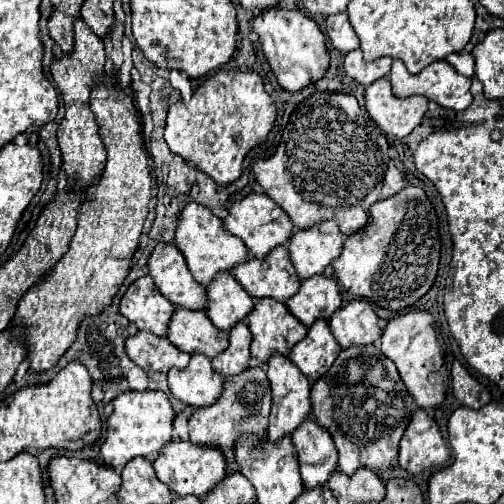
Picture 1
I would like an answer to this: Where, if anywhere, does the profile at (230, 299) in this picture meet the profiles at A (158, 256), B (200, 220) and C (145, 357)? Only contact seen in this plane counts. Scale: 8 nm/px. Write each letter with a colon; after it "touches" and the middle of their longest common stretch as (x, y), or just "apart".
A: touches (207, 297)
B: touches (217, 275)
C: apart

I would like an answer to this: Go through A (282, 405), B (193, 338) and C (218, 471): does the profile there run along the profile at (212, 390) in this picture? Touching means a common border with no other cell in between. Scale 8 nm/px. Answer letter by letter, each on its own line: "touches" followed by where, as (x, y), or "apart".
A: apart
B: touches (202, 354)
C: apart

